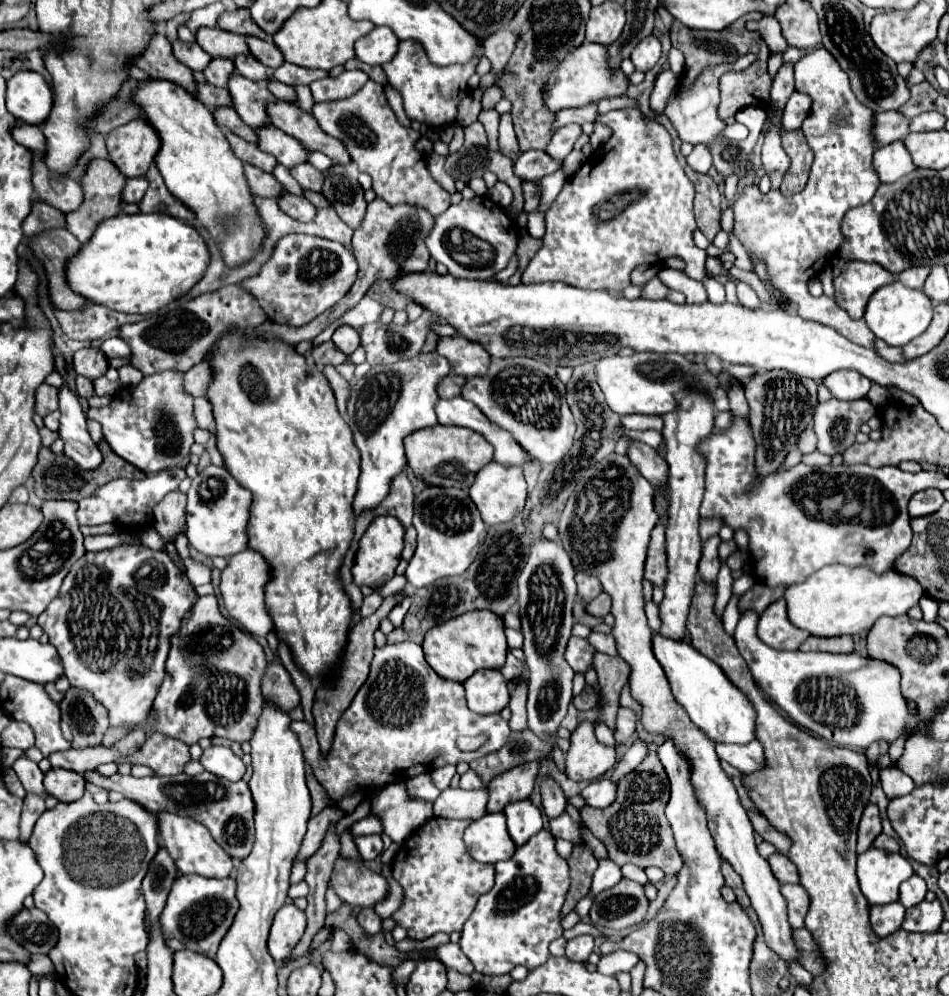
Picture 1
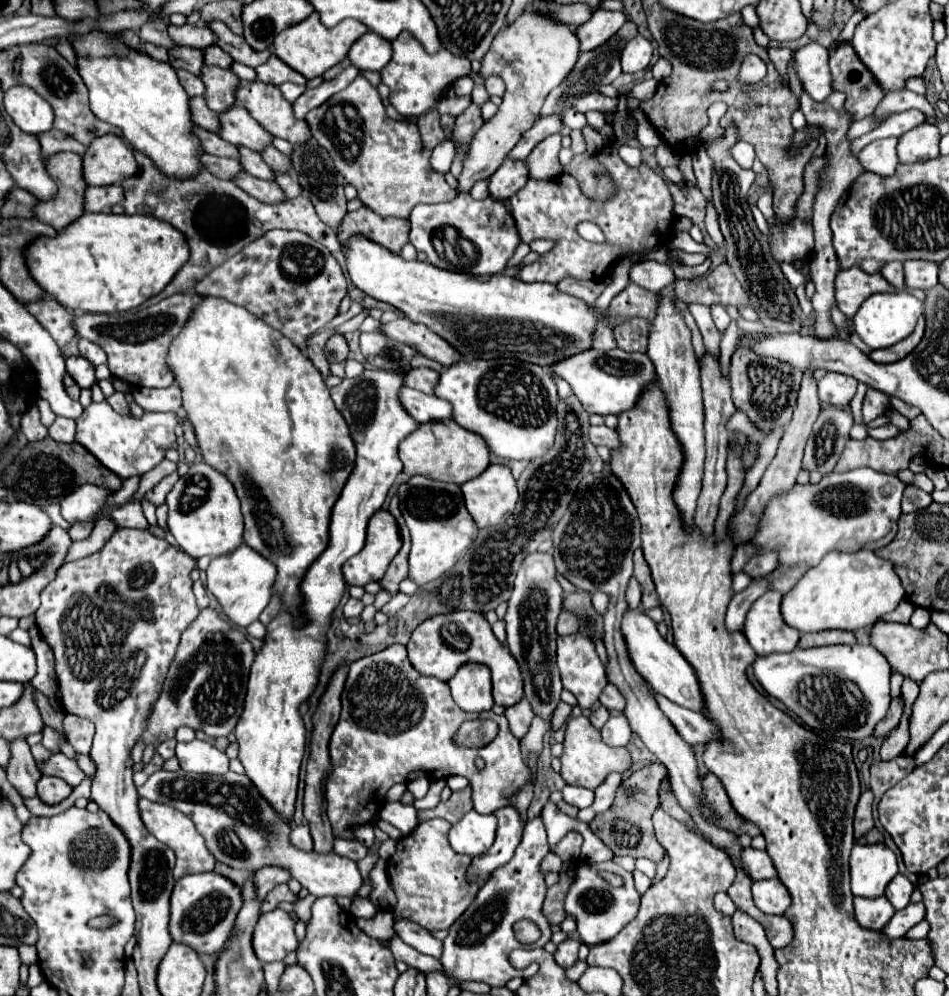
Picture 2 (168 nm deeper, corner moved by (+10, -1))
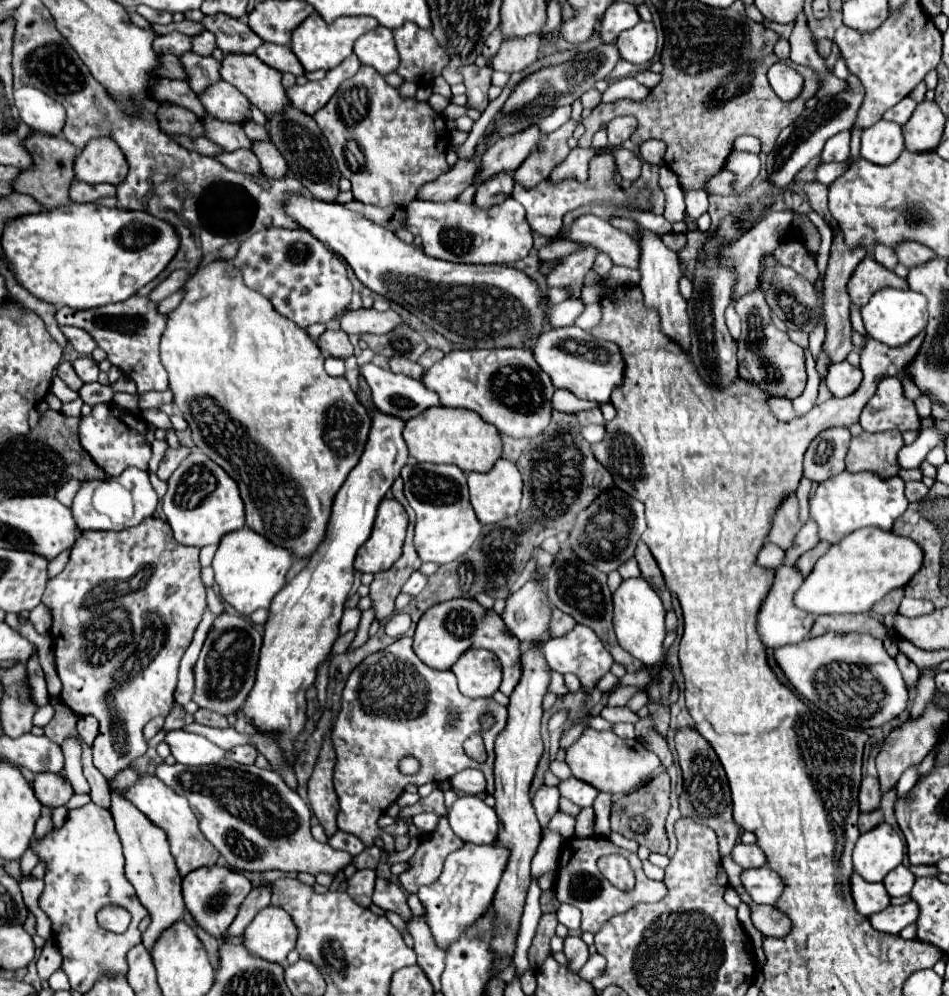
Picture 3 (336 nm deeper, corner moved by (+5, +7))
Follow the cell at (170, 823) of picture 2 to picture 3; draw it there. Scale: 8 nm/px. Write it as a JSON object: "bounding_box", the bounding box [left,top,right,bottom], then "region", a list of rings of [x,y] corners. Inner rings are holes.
{"bounding_box":[124,775,218,877],"region":[[[140,775],[138,783],[132,783],[130,787],[126,787],[124,799],[128,799],[134,807],[138,807],[154,825],[158,825],[166,833],[170,851],[174,855],[176,867],[182,877],[188,871],[194,871],[202,865],[216,865],[218,849],[212,843],[208,843],[204,839],[204,835],[200,833],[196,813],[190,809],[186,799],[182,799],[180,795],[170,791],[170,787],[166,787],[166,783],[162,783],[156,775]]]}

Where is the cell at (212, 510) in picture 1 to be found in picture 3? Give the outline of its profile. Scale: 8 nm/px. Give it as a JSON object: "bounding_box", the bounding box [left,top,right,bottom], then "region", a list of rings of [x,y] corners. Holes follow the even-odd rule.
{"bounding_box":[162,449,244,545],"region":[[[194,449],[168,479],[168,491],[162,499],[166,521],[174,531],[174,539],[182,545],[218,545],[220,537],[244,527],[244,503],[238,485],[222,467]],[[210,475],[216,479],[216,489],[210,493]]]}

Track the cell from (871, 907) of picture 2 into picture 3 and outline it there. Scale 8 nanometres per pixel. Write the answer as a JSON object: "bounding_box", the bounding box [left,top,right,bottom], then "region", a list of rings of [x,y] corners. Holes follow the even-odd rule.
{"bounding_box":[850,871,890,917],"region":[[[856,871],[850,877],[850,889],[852,889],[852,899],[856,905],[856,911],[870,917],[890,905],[890,895],[886,893],[882,883],[870,883],[862,879]]]}

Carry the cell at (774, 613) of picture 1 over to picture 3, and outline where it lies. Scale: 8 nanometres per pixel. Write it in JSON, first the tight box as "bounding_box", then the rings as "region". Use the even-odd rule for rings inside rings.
{"bounding_box":[758,567,814,649],"region":[[[780,567],[776,571],[776,579],[774,585],[762,605],[762,611],[758,615],[758,633],[762,637],[762,643],[770,649],[782,647],[782,645],[794,645],[800,643],[802,639],[808,637],[810,627],[814,625],[814,615],[810,615],[808,611],[802,611],[794,605],[794,593],[800,589],[800,585],[804,583],[804,577],[798,575],[798,569],[792,567]]]}

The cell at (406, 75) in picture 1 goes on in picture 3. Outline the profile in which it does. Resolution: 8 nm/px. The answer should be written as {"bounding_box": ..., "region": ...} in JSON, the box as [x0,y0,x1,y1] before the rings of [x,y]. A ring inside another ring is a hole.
{"bounding_box":[394,23,446,85],"region":[[[404,23],[394,29],[394,41],[400,53],[400,67],[396,73],[406,81],[428,85],[446,67],[446,51],[442,51],[430,29]]]}

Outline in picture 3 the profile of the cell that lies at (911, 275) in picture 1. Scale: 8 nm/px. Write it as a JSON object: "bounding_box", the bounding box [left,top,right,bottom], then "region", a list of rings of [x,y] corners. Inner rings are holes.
{"bounding_box":[874,243,898,269],"region":[[[876,243],[876,245],[874,245],[874,259],[876,259],[880,265],[888,267],[888,269],[894,269],[896,263],[898,263],[898,257],[896,257],[894,249],[892,249],[892,247],[886,247],[886,245],[882,245],[882,243]]]}

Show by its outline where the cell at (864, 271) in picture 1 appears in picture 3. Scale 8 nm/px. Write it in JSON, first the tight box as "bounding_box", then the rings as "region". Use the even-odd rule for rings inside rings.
{"bounding_box":[848,255,908,307],"region":[[[868,255],[862,259],[862,263],[852,273],[850,283],[848,283],[848,293],[856,307],[864,307],[870,301],[870,297],[884,287],[908,289],[908,283],[906,283],[906,279],[902,279],[894,271],[882,267],[876,259],[872,259]]]}

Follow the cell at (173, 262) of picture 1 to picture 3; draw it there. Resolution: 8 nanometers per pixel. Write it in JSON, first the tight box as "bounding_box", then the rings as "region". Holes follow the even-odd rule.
{"bounding_box":[2,203,178,309],"region":[[[68,203],[56,209],[44,209],[38,215],[22,215],[6,223],[2,233],[2,251],[18,283],[46,303],[68,305],[72,309],[94,309],[126,301],[170,263],[178,251],[178,243],[178,235],[170,223],[142,211],[108,209],[96,203]]]}

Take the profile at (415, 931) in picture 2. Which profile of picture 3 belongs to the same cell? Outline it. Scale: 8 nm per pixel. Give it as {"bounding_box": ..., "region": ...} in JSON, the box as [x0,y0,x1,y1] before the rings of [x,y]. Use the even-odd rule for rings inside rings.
{"bounding_box":[374,877,412,921],"region":[[[386,877],[376,879],[374,905],[378,905],[380,909],[386,909],[386,911],[396,911],[398,915],[404,917],[404,921],[408,921],[412,917],[412,911],[406,905],[406,893],[402,891],[402,887],[398,883],[394,883]]]}

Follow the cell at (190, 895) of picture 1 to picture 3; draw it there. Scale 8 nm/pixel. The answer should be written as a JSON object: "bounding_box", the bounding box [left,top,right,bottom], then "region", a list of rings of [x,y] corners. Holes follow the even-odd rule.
{"bounding_box":[182,865,252,939],"region":[[[220,865],[194,869],[182,879],[182,893],[184,893],[186,909],[194,915],[200,927],[204,927],[210,935],[218,939],[228,931],[230,923],[234,921],[238,913],[238,907],[242,905],[242,901],[246,899],[250,891],[252,891],[252,883],[242,873],[230,867],[220,867]]]}

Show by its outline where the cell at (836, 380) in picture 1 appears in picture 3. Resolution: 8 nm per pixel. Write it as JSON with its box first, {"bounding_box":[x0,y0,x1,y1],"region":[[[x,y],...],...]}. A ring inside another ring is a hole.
{"bounding_box":[826,361,862,397],"region":[[[848,361],[834,363],[828,369],[826,383],[834,397],[846,397],[846,395],[852,395],[860,387],[862,371],[858,367],[852,367]]]}

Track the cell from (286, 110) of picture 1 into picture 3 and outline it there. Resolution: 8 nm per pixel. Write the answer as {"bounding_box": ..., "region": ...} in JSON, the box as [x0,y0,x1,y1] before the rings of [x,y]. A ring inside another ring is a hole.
{"bounding_box":[220,55,288,113],"region":[[[226,55],[220,65],[220,77],[248,97],[262,113],[282,111],[288,101],[280,83],[282,73],[252,55]]]}

